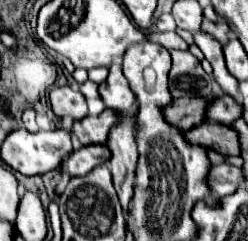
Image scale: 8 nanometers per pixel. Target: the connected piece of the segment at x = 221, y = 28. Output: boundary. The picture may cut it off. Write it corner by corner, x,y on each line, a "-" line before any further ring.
204,20
204,22
202,22
202,30
208,30
208,32
210,32
214,38
218,38
222,44
228,42
228,24
226,24
224,20
218,20
216,24

